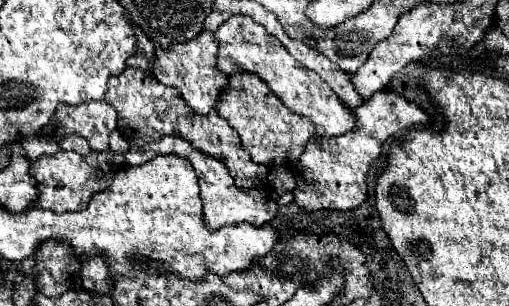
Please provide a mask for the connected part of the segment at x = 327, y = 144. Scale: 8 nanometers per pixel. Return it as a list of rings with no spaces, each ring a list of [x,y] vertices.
[[[378,92],[364,104],[352,108],[356,114],[356,130],[352,134],[342,134],[340,138],[310,138],[300,162],[298,176],[304,184],[296,184],[294,202],[304,210],[320,210],[320,208],[336,208],[336,210],[352,210],[366,200],[368,186],[366,174],[370,164],[382,154],[382,144],[394,136],[396,132],[428,122],[424,110],[420,110],[414,102],[408,102],[402,96],[392,92]]]

